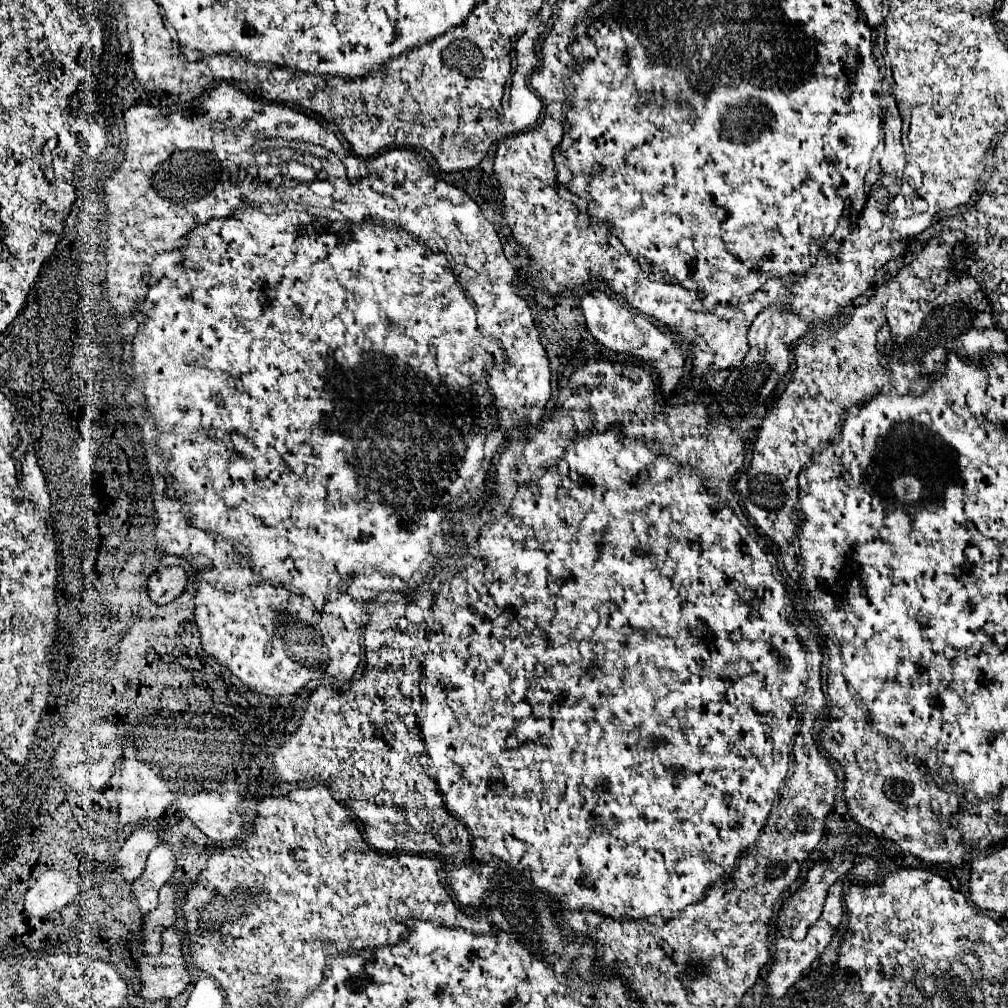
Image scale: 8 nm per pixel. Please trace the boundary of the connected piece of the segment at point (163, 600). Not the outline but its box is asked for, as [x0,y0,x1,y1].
[148,566,190,604]

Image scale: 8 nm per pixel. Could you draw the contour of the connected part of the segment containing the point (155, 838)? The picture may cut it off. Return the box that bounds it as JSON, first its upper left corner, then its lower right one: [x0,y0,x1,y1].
[116,826,160,882]

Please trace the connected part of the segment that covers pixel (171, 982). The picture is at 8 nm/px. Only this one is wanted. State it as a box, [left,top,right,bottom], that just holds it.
[140,928,192,1000]

